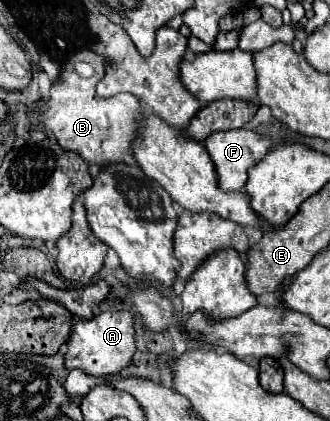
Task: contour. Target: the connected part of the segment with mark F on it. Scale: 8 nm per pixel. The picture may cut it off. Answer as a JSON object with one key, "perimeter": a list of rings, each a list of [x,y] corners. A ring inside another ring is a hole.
{"perimeter":[[[232,129],[232,131],[218,131],[210,137],[206,137],[204,147],[214,163],[216,175],[218,175],[218,187],[222,191],[240,191],[246,183],[246,173],[250,167],[262,161],[262,157],[270,151],[270,141],[260,139],[252,129]]]}

